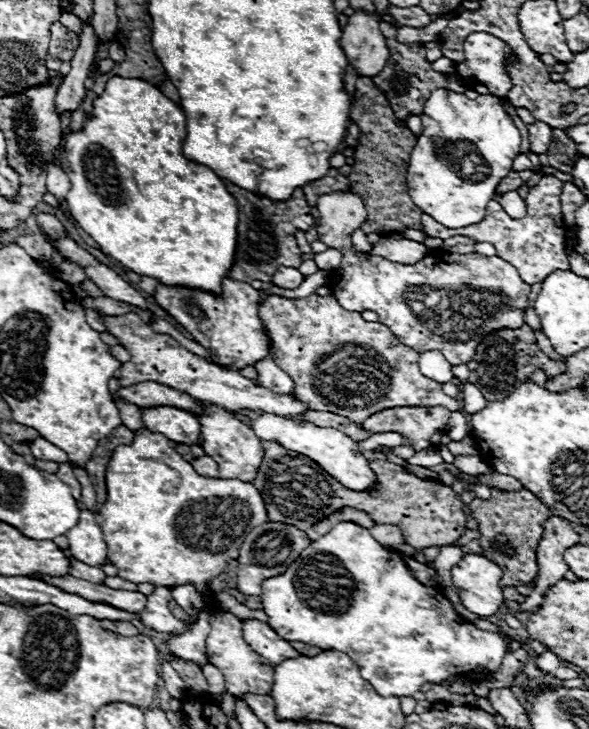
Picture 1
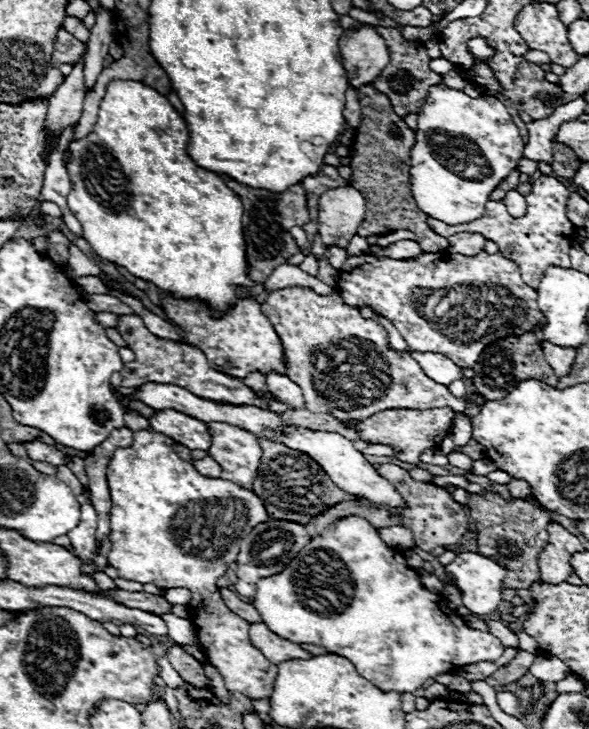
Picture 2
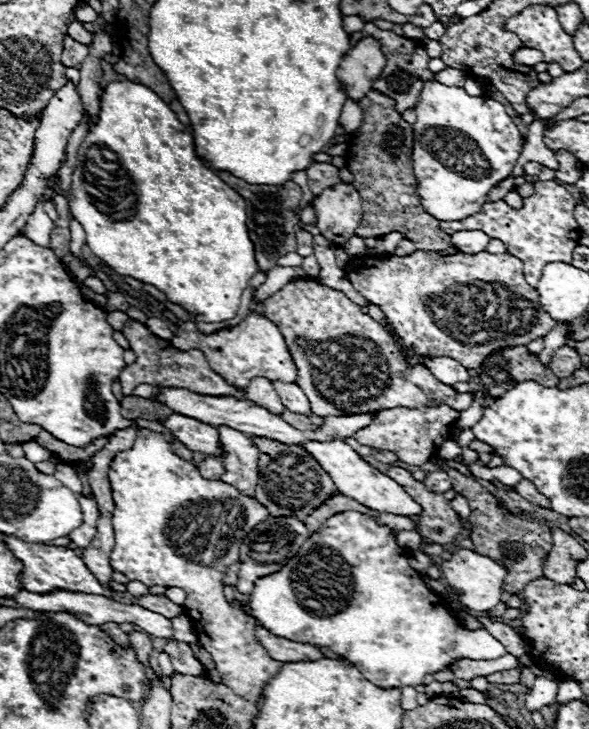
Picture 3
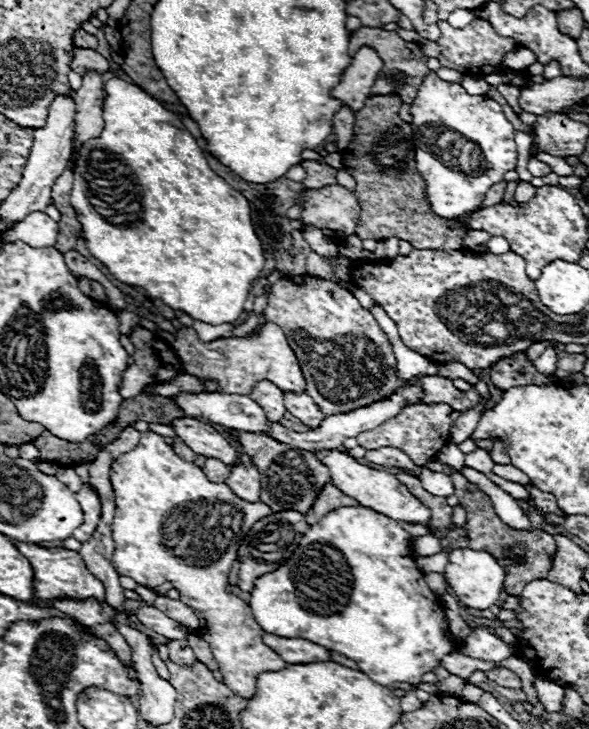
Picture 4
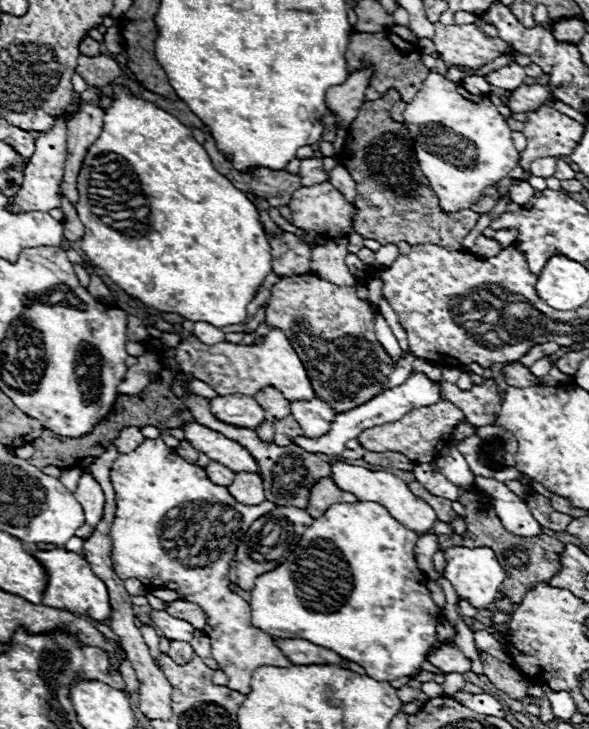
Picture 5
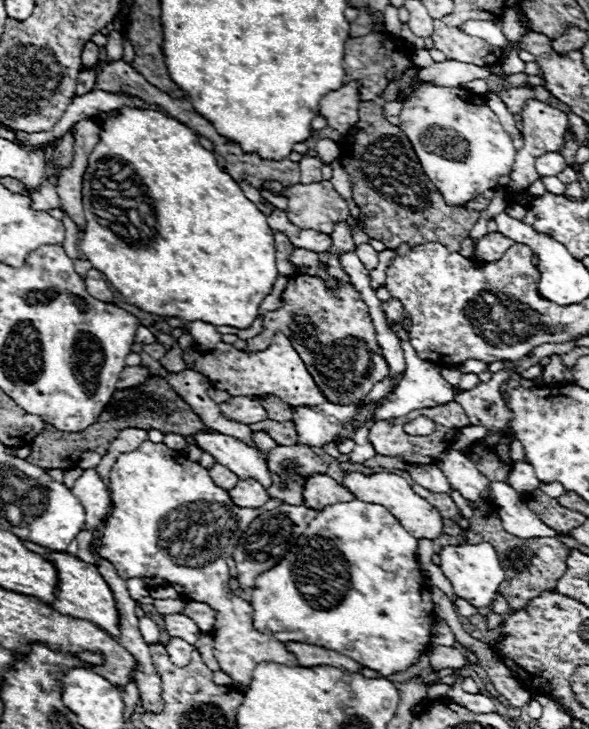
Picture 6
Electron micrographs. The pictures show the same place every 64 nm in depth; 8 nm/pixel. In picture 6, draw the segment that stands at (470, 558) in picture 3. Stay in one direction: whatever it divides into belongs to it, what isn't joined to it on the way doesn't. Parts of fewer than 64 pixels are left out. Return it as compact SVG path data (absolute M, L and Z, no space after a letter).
M482 542L482 544L474 544L474 546L472 544L444 546L438 554L442 558L440 568L442 568L444 576L450 580L456 596L468 600L476 608L490 606L496 600L498 586L504 582L506 574L504 574L504 568L500 566L500 560L498 560L496 550L490 544Z

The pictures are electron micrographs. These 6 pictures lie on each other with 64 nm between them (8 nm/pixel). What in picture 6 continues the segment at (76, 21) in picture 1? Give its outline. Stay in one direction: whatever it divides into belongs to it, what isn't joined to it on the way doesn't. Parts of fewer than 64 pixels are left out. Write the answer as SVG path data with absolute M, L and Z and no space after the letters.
M86 42L82 48L82 64L92 66L98 60L98 46L94 42Z

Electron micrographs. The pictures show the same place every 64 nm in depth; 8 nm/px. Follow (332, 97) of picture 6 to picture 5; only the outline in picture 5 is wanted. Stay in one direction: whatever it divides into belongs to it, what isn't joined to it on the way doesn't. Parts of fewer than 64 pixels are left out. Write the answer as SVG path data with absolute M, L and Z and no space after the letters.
M364 66L358 72L348 74L346 82L340 84L338 88L330 88L326 92L326 104L330 108L330 112L340 116L340 122L350 126L350 122L356 118L360 106L366 100L366 88L370 86L374 68L372 66Z

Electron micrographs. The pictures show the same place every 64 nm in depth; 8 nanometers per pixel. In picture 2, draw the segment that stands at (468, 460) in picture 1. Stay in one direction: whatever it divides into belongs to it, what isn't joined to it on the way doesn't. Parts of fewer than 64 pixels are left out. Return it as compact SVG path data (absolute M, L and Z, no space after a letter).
M473 460L472 470L470 472L476 475L486 476L494 470L496 470L496 466L491 460Z

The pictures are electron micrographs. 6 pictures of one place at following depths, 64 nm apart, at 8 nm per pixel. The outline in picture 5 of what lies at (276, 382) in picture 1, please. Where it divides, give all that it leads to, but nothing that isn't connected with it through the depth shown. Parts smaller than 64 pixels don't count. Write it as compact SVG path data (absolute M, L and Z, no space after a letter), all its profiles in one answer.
M300 400L300 402L290 402L290 412L302 424L302 430L306 436L322 436L330 420L336 416L336 412L330 410L328 404L320 400Z

